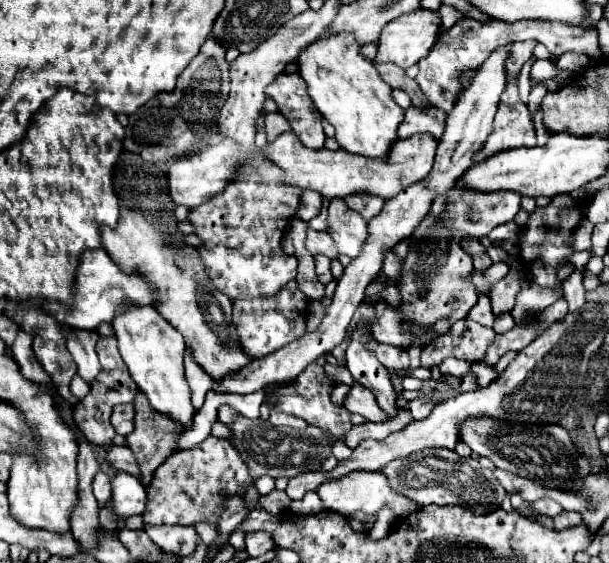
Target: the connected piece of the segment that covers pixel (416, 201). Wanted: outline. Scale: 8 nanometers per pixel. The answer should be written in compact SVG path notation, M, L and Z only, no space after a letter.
M506 44L502 48L496 48L492 52L492 56L478 68L478 72L472 78L470 86L458 96L452 112L446 116L446 128L444 128L444 134L440 138L436 160L434 160L434 166L430 170L430 174L422 182L416 182L416 184L408 186L406 190L402 190L392 200L386 200L382 212L368 222L368 240L366 240L360 256L354 258L344 268L344 274L338 278L332 304L326 308L326 314L324 314L318 330L308 332L306 336L286 344L284 348L280 348L280 350L276 350L276 352L272 352L272 354L268 354L264 358L252 360L252 364L248 368L244 368L242 372L226 376L222 382L214 382L216 392L250 394L250 392L256 392L256 390L260 390L260 388L264 388L268 384L280 384L284 380L292 380L308 364L312 364L318 356L322 356L326 352L332 352L338 344L342 344L342 340L348 334L348 324L352 320L352 314L356 312L356 308L364 300L364 292L366 292L368 284L374 282L376 276L382 270L384 252L394 248L404 238L412 236L414 228L430 212L430 206L432 206L434 198L444 194L448 188L456 186L458 178L472 166L472 154L482 146L482 142L492 132L496 106L500 102L500 94L506 88L506 66L504 66L504 62L510 56L510 50L512 50L510 44Z

